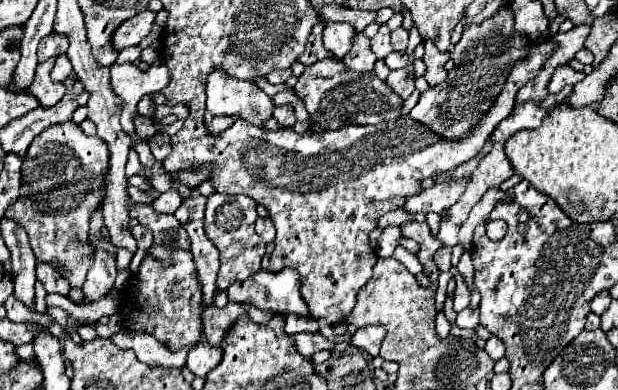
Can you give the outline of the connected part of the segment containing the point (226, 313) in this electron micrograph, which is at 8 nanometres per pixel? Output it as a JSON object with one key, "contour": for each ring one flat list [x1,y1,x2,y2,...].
{"contour":[[229,302,225,308,209,306,203,312,203,334,205,334,207,342,211,346,219,346,219,342,225,338,229,328,233,328,233,324,241,316,249,316,251,320,255,320,255,324,263,324,263,322,269,322,273,318,271,312,263,312,251,304,247,306,247,304]]}

